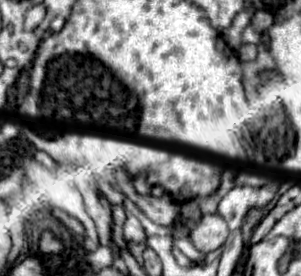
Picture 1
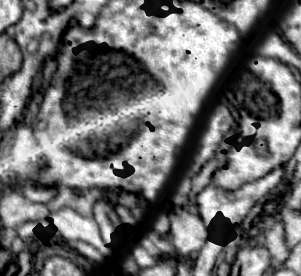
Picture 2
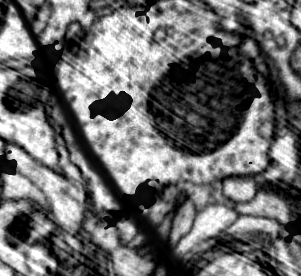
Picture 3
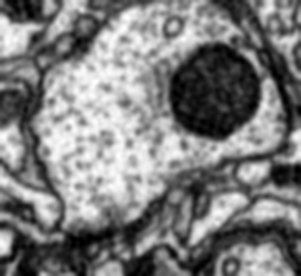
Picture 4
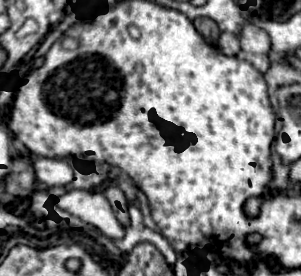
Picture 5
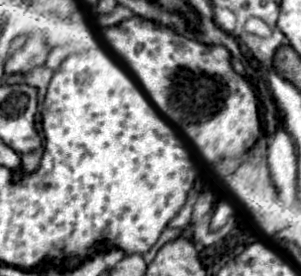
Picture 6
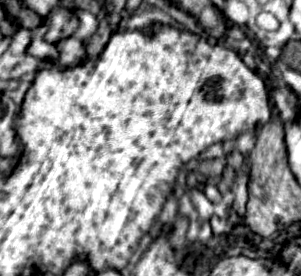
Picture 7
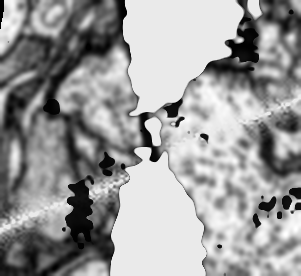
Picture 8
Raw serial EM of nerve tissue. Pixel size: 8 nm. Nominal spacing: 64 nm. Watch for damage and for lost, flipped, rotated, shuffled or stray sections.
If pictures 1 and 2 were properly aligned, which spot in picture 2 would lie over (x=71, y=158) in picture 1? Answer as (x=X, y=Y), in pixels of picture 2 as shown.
(x=60, y=190)

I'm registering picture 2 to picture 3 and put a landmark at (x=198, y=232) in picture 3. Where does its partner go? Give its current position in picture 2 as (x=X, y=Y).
(x=93, y=236)

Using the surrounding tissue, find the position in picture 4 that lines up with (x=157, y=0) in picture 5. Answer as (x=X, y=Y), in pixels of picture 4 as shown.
(x=143, y=2)

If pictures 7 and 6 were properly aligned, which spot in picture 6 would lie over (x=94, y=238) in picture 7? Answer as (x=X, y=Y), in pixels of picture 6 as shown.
(x=119, y=229)

